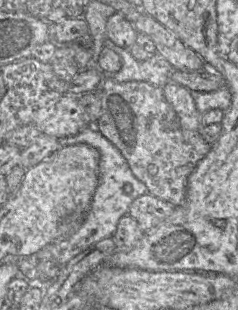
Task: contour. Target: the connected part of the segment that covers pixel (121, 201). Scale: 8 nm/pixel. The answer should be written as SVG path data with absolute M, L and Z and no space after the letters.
M89 125L73 136L58 139L62 146L74 144L88 144L100 153L99 182L94 193L91 206L79 228L69 237L53 242L44 249L35 253L35 259L52 261L61 266L66 265L72 258L87 250L101 240L113 237L119 220L129 212L132 202L147 193L146 185L138 180L132 173L126 159L121 152L105 138L94 125Z

